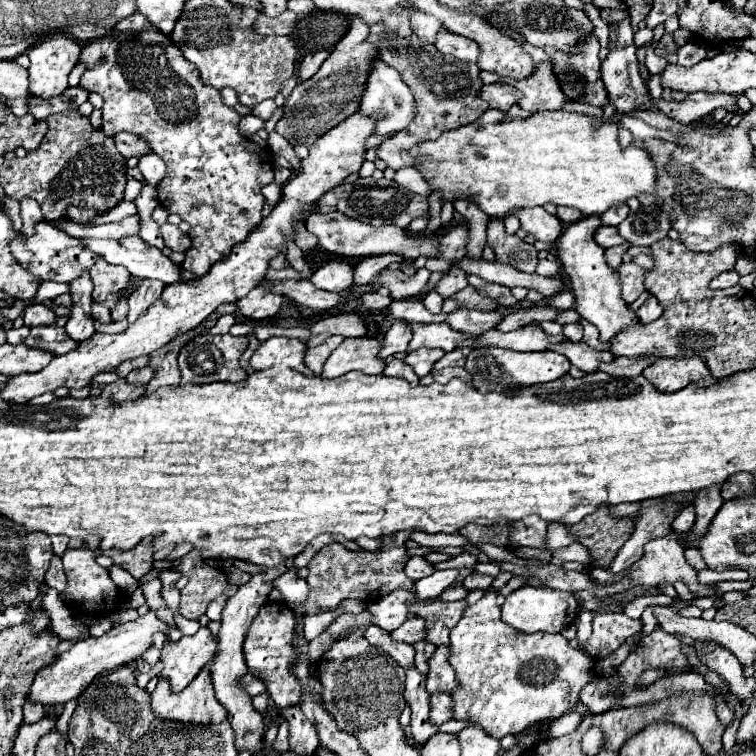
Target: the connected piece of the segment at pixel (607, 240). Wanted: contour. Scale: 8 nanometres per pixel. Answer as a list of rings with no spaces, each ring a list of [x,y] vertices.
[[[601,227],[601,229],[595,233],[595,241],[597,241],[601,247],[605,247],[605,249],[625,243],[625,241],[621,239],[621,235],[617,233],[617,227]]]

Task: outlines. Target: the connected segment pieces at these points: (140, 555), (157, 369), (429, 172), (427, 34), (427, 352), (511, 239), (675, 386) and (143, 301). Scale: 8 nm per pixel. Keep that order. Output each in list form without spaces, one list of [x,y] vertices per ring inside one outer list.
[[[151,535],[151,539],[139,541],[139,545],[133,551],[127,553],[109,553],[117,565],[127,569],[135,579],[141,579],[145,573],[153,569],[153,539],[157,535]]]
[[[179,333],[169,343],[167,347],[153,351],[150,354],[148,366],[154,371],[154,376],[149,385],[147,385],[147,393],[153,393],[159,387],[167,387],[167,385],[179,385],[181,381],[181,371],[177,365],[177,355],[181,348],[193,337],[195,333]]]
[[[489,109],[479,121],[411,149],[431,191],[441,191],[441,203],[471,199],[489,217],[507,217],[517,209],[555,203],[575,207],[587,217],[655,189],[651,157],[637,145],[625,151],[619,147],[619,117],[595,129],[591,117],[567,111],[539,111],[529,117],[505,119],[505,113]]]
[[[415,11],[411,15],[411,27],[419,35],[419,39],[435,43],[435,35],[441,29],[441,23],[433,15],[423,15],[421,11]]]
[[[417,349],[417,351],[411,351],[405,361],[413,367],[413,371],[419,377],[425,377],[427,373],[431,373],[433,363],[439,361],[443,355],[445,355],[443,349]]]
[[[491,219],[487,225],[487,245],[493,247],[499,263],[511,263],[511,267],[535,273],[537,265],[537,249],[517,235],[507,235],[503,229],[503,219]]]
[[[689,357],[689,359],[657,359],[653,365],[649,365],[643,371],[643,377],[655,385],[661,393],[679,391],[681,387],[687,387],[689,383],[697,385],[711,385],[715,383],[715,377],[707,369],[703,359]]]
[[[143,279],[141,285],[135,289],[135,293],[133,293],[131,299],[129,299],[129,317],[127,317],[127,319],[129,319],[131,323],[133,323],[135,319],[139,319],[139,315],[145,313],[145,309],[161,297],[163,287],[165,287],[165,285],[159,283],[159,281]]]

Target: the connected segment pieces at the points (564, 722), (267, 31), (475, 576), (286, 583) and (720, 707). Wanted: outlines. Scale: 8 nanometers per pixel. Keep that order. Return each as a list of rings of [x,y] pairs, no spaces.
[[[570,711],[553,720],[547,730],[550,738],[567,735],[577,729],[581,722],[581,715],[576,711]]]
[[[285,11],[279,17],[259,15],[257,21],[253,23],[253,29],[255,33],[261,33],[261,35],[291,35],[298,19],[298,15],[291,11]]]
[[[471,573],[471,575],[465,577],[465,581],[463,581],[463,585],[465,585],[469,591],[473,591],[473,589],[489,589],[491,583],[493,583],[493,577],[481,575],[481,573]]]
[[[291,567],[287,573],[279,575],[279,579],[275,579],[275,589],[279,589],[281,595],[285,597],[285,601],[289,603],[289,607],[297,615],[301,615],[301,603],[305,603],[305,599],[307,599],[309,587],[307,587],[307,581],[297,575],[295,567]]]
[[[723,700],[719,701],[716,705],[716,715],[725,727],[731,723],[734,716],[733,712]]]

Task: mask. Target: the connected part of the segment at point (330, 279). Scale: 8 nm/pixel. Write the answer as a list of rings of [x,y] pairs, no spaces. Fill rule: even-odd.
[[[331,259],[313,273],[311,283],[331,293],[343,293],[353,285],[353,265],[347,259]]]

